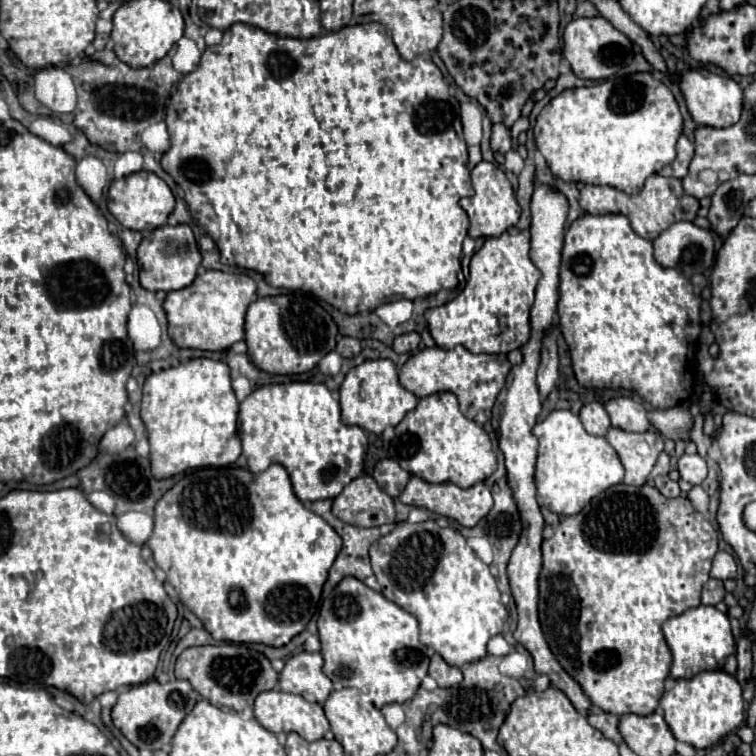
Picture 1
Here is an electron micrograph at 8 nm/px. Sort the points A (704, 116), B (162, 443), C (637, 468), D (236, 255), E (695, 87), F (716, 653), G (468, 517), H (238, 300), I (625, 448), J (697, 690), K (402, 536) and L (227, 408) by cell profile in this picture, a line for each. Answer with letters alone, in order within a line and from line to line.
A E
B L
C I
D
F
G
H
J
K

